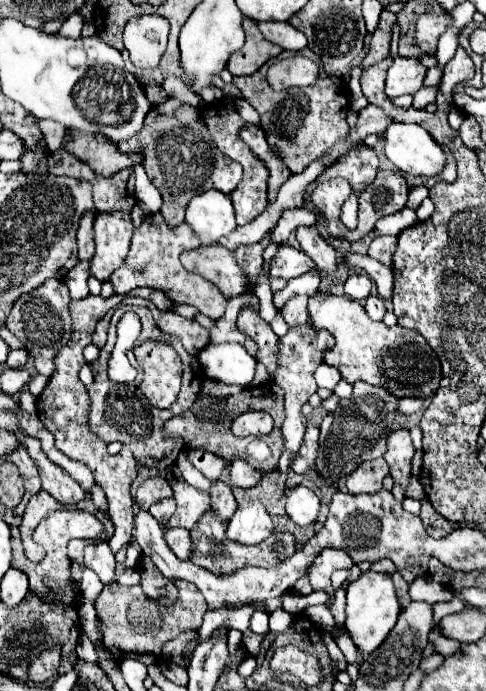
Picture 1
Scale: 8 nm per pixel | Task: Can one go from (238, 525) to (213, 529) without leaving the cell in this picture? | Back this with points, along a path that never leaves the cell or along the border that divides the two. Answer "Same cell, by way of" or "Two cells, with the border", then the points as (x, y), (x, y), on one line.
Two cells, with the border (228, 521), (226, 527), (226, 535), (229, 540), (235, 541), (236, 543), (246, 544), (247, 546), (260, 545), (260, 543), (263, 541)

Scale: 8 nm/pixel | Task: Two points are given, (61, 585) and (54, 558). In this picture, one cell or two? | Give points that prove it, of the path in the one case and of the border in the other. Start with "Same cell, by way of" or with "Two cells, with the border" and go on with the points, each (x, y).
Same cell, by way of (59, 572)

